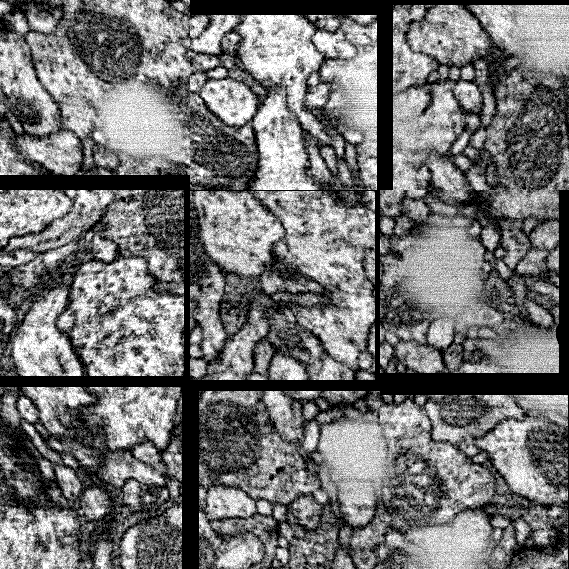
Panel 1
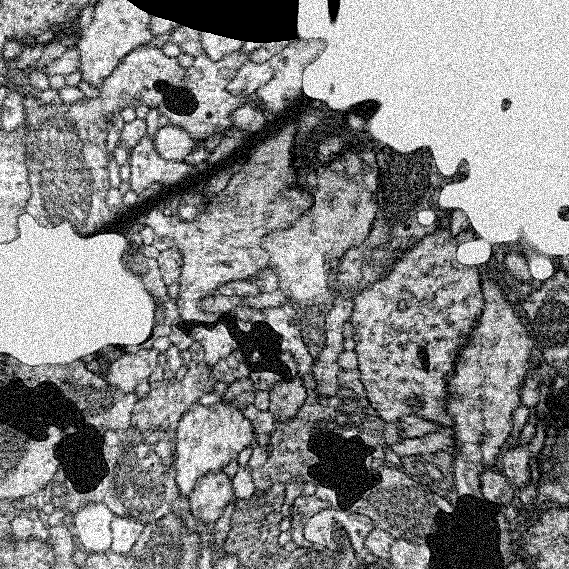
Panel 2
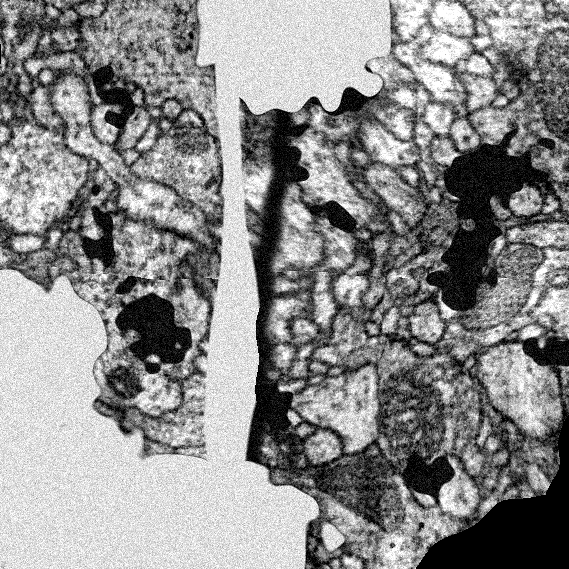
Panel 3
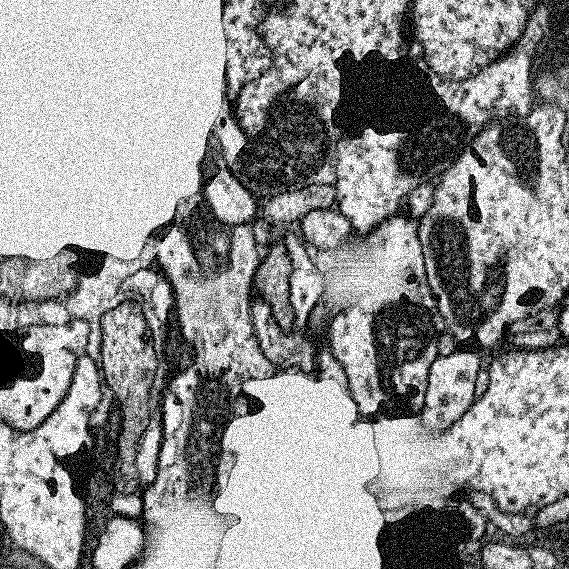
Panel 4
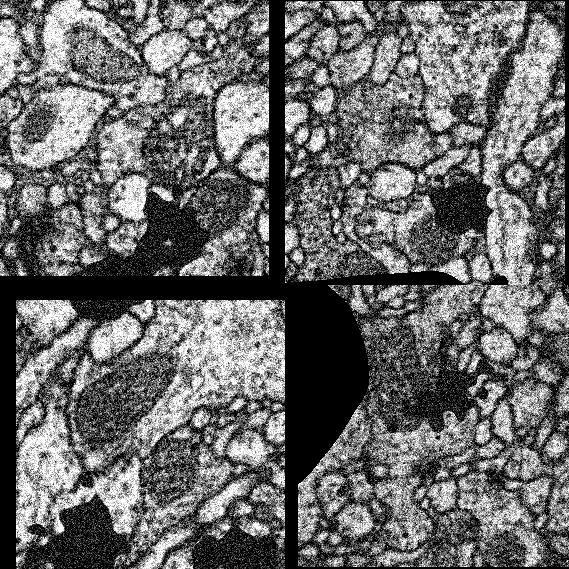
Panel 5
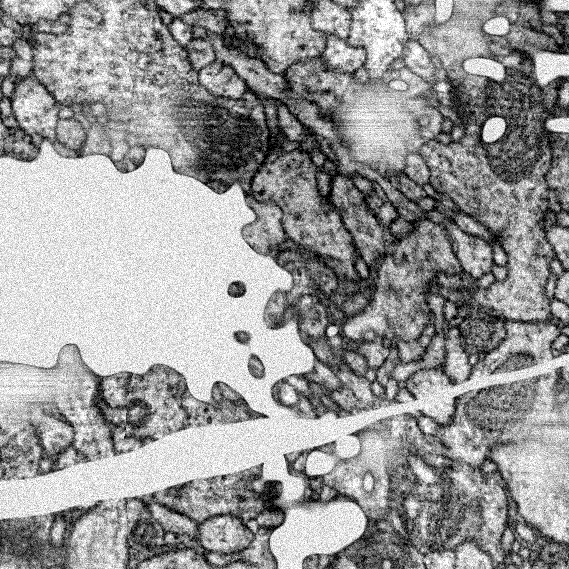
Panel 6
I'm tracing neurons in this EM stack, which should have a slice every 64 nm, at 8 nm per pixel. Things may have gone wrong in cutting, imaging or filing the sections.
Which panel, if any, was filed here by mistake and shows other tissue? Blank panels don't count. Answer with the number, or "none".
4

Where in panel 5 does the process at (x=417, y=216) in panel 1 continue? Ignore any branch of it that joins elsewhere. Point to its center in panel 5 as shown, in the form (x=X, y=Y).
(x=492, y=450)

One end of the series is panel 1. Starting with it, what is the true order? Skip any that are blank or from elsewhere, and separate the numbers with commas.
1, 2, 5, 6, 3

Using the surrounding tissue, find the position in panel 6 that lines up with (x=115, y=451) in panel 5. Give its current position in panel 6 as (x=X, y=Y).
(x=216, y=169)

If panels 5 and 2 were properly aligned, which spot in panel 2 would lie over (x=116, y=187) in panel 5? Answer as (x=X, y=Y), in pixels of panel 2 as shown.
(x=80, y=521)

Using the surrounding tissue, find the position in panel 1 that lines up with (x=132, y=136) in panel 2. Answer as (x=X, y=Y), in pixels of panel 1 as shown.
(x=462, y=93)

